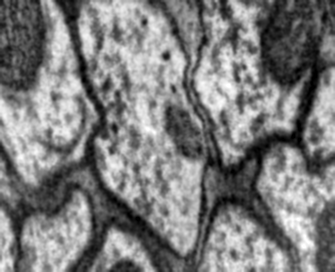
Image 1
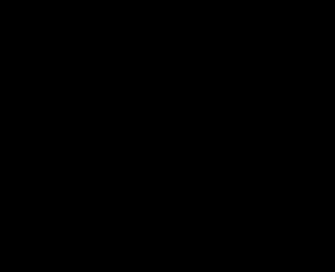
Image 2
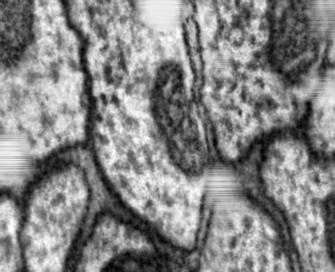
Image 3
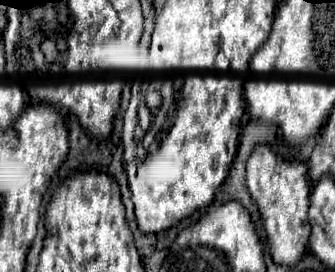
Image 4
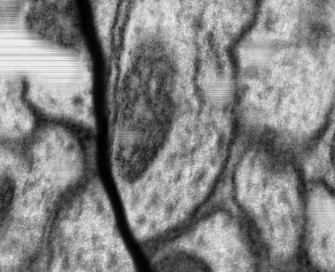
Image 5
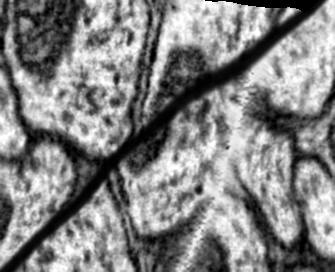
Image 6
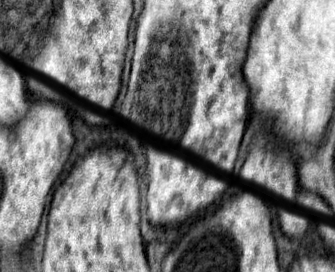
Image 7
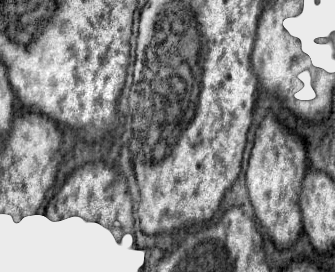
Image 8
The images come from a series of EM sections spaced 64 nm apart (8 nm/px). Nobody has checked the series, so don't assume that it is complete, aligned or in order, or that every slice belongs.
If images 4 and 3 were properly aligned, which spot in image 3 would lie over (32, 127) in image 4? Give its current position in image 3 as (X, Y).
(300, 153)

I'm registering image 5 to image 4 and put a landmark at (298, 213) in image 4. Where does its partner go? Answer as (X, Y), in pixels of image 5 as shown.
(294, 226)

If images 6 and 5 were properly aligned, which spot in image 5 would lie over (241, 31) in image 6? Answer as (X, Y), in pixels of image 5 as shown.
(208, 12)

